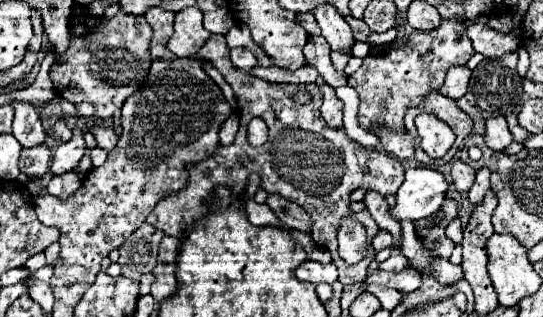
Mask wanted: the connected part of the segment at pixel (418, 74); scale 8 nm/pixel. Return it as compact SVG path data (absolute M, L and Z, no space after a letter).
M449 19L431 33L413 31L407 45L389 49L381 55L367 55L363 59L363 65L349 77L349 85L355 87L361 99L361 127L369 129L371 123L381 123L393 131L403 131L405 111L413 105L419 105L429 89L439 89L451 65L465 65L465 57L475 55L469 37L465 35L465 27L467 23L461 23L461 19Z

